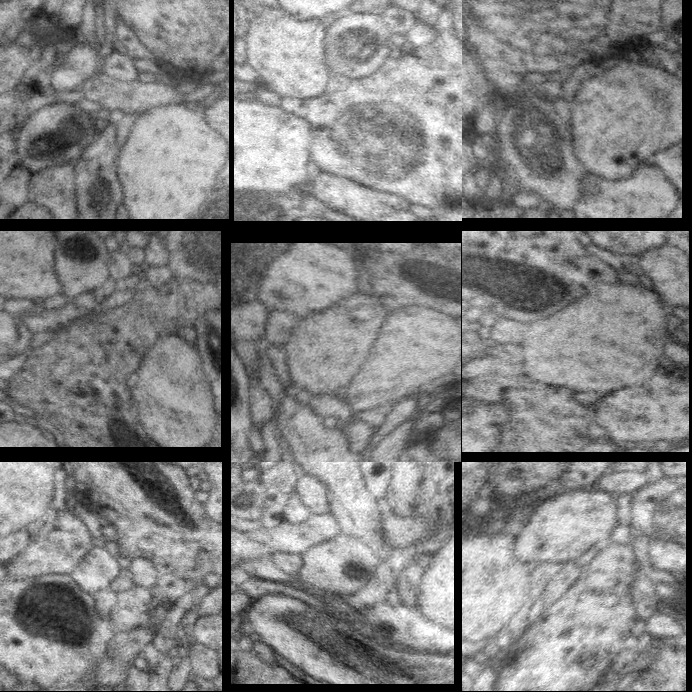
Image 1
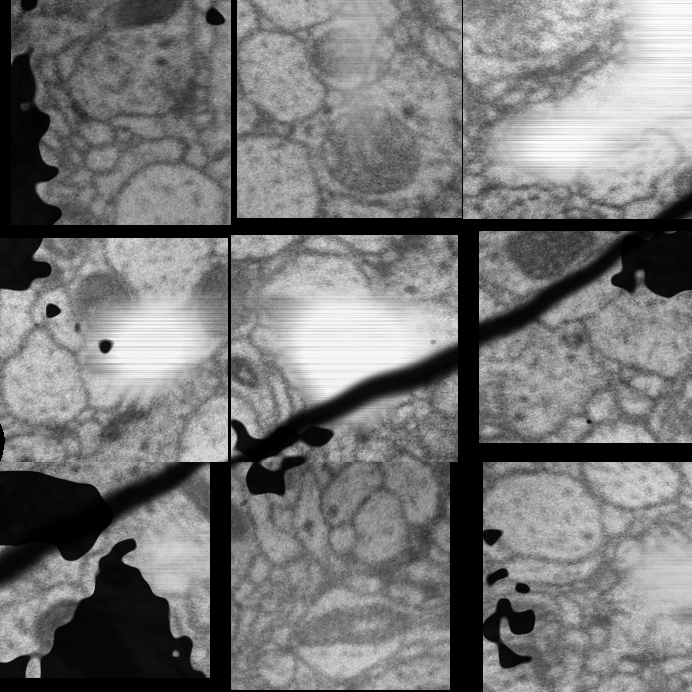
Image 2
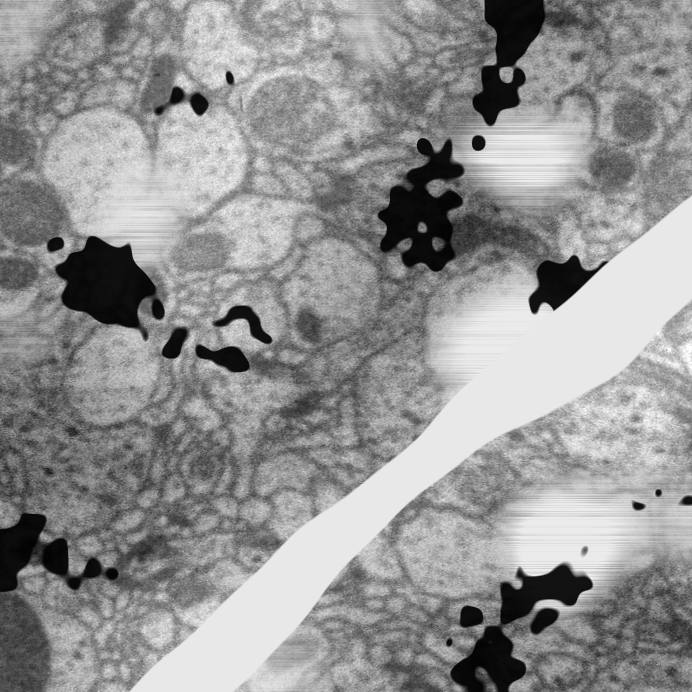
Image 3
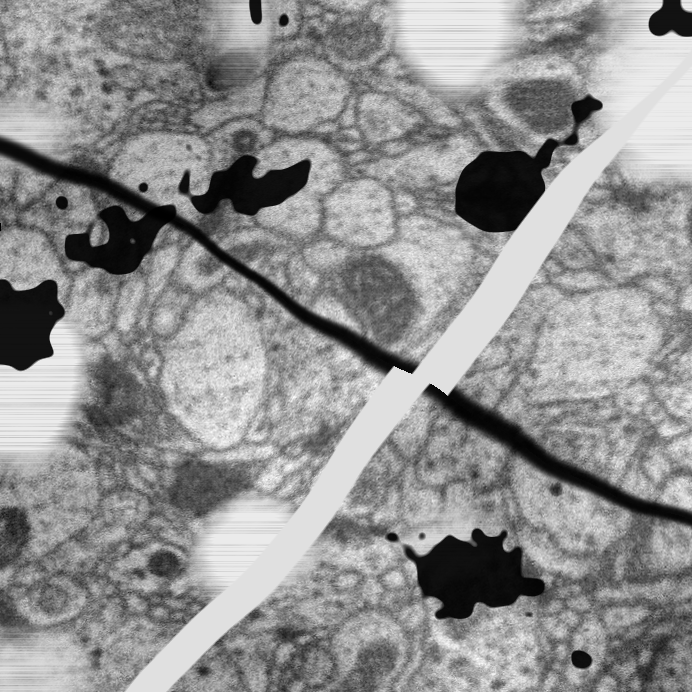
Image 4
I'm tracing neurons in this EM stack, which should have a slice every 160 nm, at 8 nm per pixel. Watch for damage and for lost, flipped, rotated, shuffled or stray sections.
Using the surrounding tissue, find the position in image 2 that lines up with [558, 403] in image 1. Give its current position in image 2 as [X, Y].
[560, 330]

